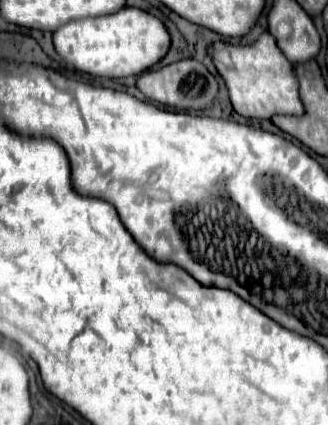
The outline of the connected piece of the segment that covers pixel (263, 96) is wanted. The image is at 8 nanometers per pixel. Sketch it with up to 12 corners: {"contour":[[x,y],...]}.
{"contour":[[263,33],[213,43],[233,109],[249,119],[303,115],[293,63]]}

